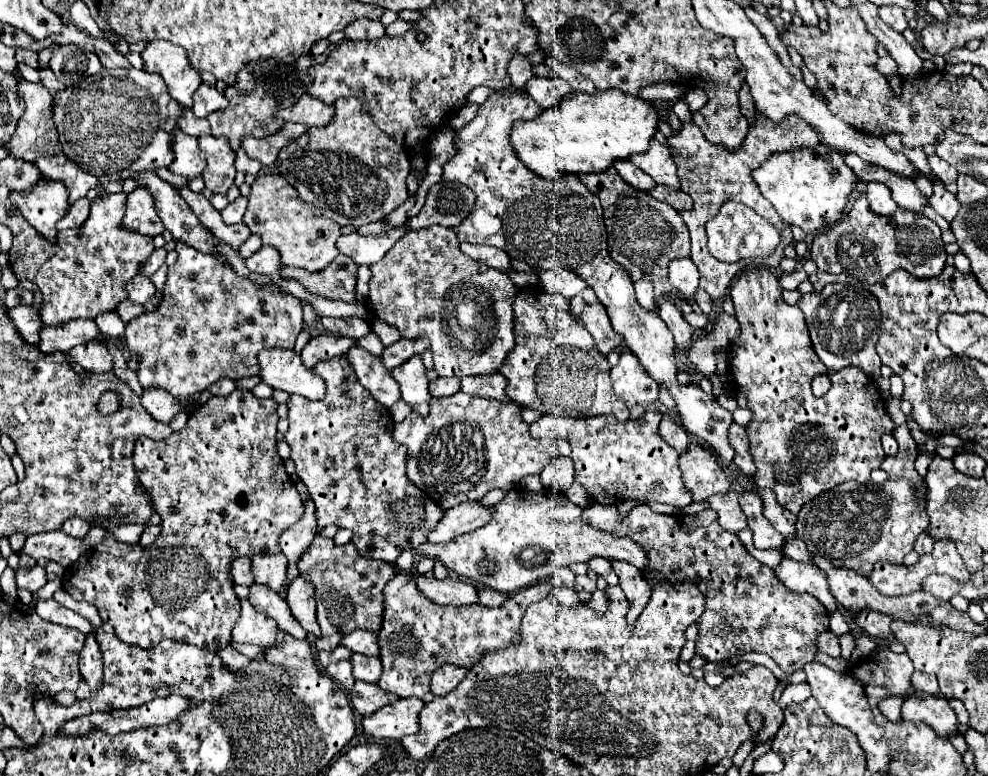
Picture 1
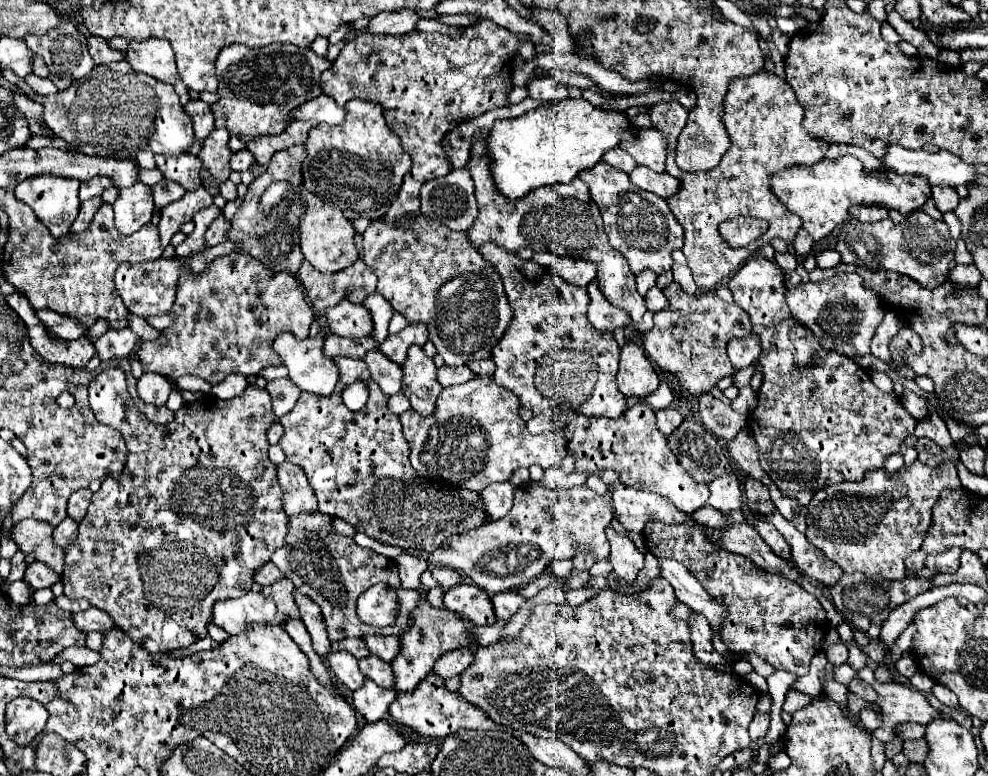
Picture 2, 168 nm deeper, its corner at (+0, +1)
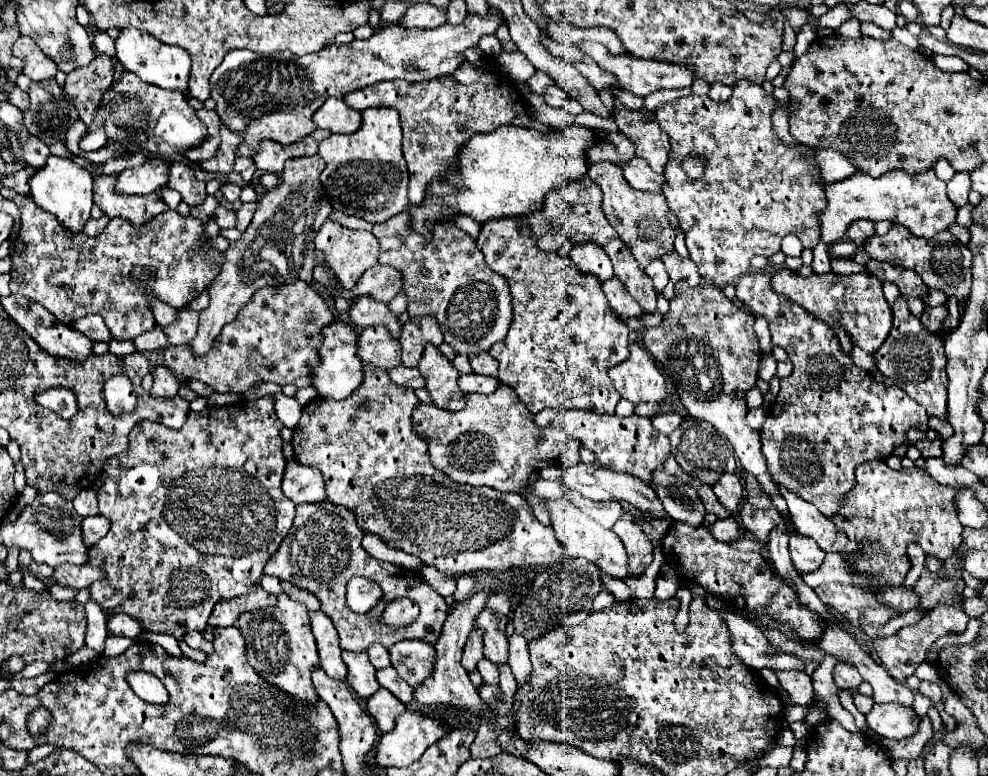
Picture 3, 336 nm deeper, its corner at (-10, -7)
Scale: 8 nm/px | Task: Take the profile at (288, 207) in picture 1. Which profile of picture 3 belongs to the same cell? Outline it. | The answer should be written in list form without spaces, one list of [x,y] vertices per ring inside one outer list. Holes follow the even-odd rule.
[[[326,220],[316,236],[316,246],[318,250],[322,250],[326,254],[326,262],[332,266],[332,270],[336,272],[340,284],[346,290],[352,290],[356,286],[356,282],[360,280],[360,276],[378,262],[378,240],[372,232],[358,232],[358,230],[348,230],[344,226],[340,226],[338,222]]]

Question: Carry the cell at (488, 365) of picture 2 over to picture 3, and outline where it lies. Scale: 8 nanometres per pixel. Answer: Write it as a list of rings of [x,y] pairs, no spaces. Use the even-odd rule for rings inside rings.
[[[480,352],[480,356],[468,356],[470,366],[476,374],[486,374],[486,376],[498,376],[498,364],[496,358],[490,356],[490,352]]]

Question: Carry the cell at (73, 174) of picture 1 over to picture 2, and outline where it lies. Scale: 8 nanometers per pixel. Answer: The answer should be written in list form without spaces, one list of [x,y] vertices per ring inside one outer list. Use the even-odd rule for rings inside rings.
[[[96,176],[96,178],[88,180],[88,182],[80,182],[80,194],[78,196],[80,196],[80,200],[88,200],[88,198],[92,198],[96,194],[102,194],[110,186],[114,186],[110,178]]]

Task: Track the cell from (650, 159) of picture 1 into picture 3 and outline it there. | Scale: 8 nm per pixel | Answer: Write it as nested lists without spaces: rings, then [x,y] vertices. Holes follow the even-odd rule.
[[[614,102],[614,120],[618,130],[636,146],[636,156],[644,158],[654,172],[662,174],[664,164],[668,162],[670,140],[668,134],[658,126],[654,112],[648,108],[628,110],[624,104]]]

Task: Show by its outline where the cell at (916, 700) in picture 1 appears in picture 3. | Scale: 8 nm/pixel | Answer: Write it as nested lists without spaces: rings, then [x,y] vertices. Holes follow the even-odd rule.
[[[874,704],[866,714],[866,724],[884,738],[902,740],[918,732],[918,720],[912,708],[902,704]]]

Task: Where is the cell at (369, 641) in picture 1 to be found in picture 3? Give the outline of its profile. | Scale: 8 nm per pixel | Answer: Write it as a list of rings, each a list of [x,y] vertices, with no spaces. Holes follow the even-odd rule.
[[[402,640],[390,648],[394,670],[412,686],[420,686],[436,664],[436,648],[426,640]]]

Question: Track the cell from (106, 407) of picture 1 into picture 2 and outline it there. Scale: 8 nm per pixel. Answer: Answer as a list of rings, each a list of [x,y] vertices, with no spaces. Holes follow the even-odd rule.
[[[108,368],[106,372],[98,374],[92,382],[90,382],[90,406],[92,412],[96,416],[98,422],[116,428],[118,432],[122,432],[126,446],[128,446],[128,460],[126,466],[122,470],[120,480],[110,480],[106,478],[102,482],[102,488],[92,496],[92,502],[88,506],[86,518],[80,522],[80,534],[78,540],[64,552],[64,572],[62,572],[62,584],[64,584],[64,596],[68,598],[86,598],[90,600],[92,606],[104,610],[106,614],[110,614],[110,618],[114,620],[114,624],[126,632],[134,642],[142,644],[142,648],[146,648],[148,652],[174,652],[178,648],[188,648],[190,644],[198,642],[200,638],[208,636],[208,624],[212,624],[210,620],[210,612],[214,608],[214,604],[218,600],[226,600],[226,598],[240,598],[242,594],[246,594],[252,586],[252,574],[258,566],[266,564],[270,560],[270,556],[282,548],[284,538],[286,538],[286,528],[288,528],[288,518],[284,514],[284,500],[282,500],[282,486],[278,484],[278,466],[270,462],[268,458],[268,440],[266,440],[266,432],[268,428],[274,424],[276,416],[272,410],[272,402],[270,402],[270,394],[258,386],[248,386],[240,396],[234,396],[230,400],[220,400],[216,396],[204,396],[192,404],[184,404],[174,420],[166,426],[156,426],[150,424],[146,420],[146,416],[142,412],[138,412],[138,408],[134,406],[128,390],[126,390],[126,376],[120,368]]]

